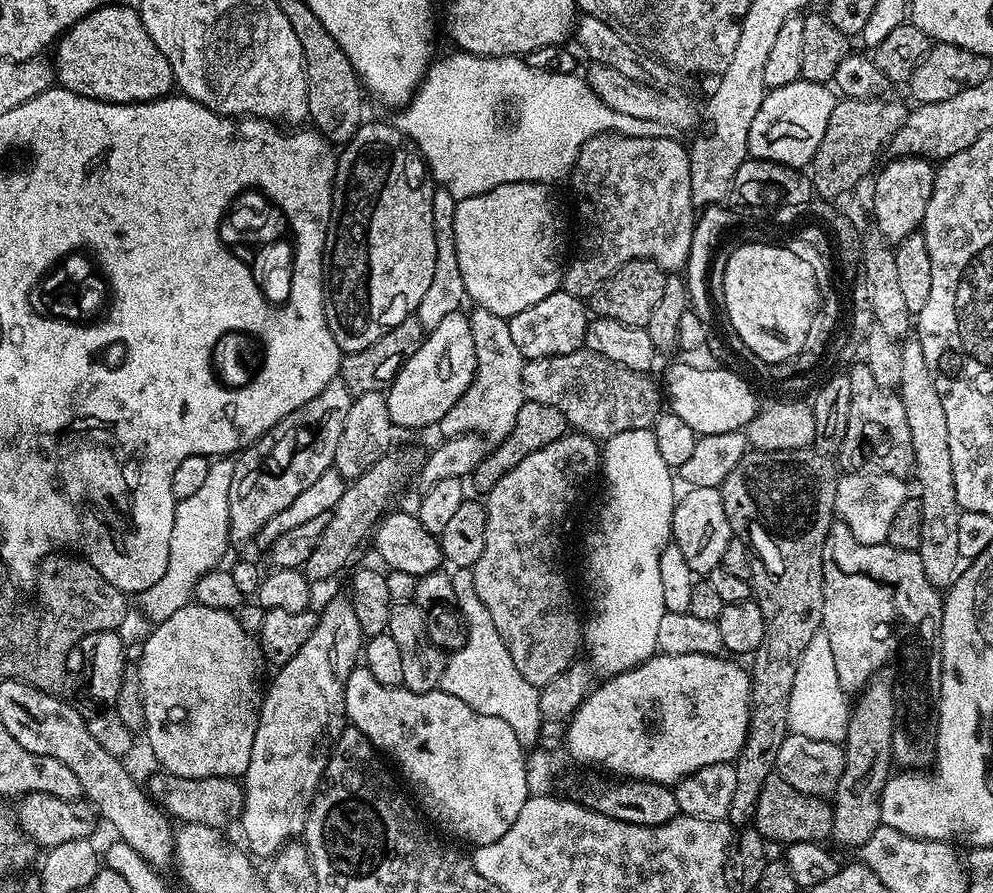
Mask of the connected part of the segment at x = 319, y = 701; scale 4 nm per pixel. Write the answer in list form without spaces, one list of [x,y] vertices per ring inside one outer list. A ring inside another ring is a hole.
[[[351,599],[332,600],[325,606],[324,613],[319,613],[314,634],[306,638],[302,650],[298,650],[290,662],[279,665],[277,672],[280,673],[273,678],[269,688],[267,685],[260,702],[260,721],[254,734],[254,746],[250,750],[250,766],[242,777],[244,810],[238,821],[238,828],[244,831],[243,843],[253,857],[271,858],[283,844],[295,841],[303,833],[308,807],[320,788],[320,777],[328,765],[332,745],[346,727],[346,678],[350,678],[361,659],[365,639]]]

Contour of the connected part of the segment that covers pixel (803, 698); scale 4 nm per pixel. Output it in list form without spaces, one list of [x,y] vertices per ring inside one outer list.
[[[823,630],[815,632],[798,662],[798,674],[794,674],[794,690],[790,690],[788,711],[789,729],[806,738],[818,738],[843,745],[847,738],[849,713],[850,696],[838,682],[838,670],[834,667],[830,638],[826,638]]]

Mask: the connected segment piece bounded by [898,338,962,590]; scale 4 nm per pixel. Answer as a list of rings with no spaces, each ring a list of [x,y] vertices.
[[[908,338],[900,344],[902,354],[902,378],[898,385],[898,395],[902,402],[902,410],[906,410],[906,422],[910,426],[910,442],[914,442],[914,480],[920,483],[920,509],[922,510],[922,542],[918,549],[922,558],[922,570],[926,578],[935,588],[947,590],[951,588],[962,568],[958,554],[958,518],[961,514],[960,504],[954,494],[954,466],[950,466],[950,429],[946,426],[946,413],[942,410],[942,398],[938,398],[938,389],[934,386],[934,378],[930,378],[930,370],[926,370],[926,358],[922,355],[920,341]]]

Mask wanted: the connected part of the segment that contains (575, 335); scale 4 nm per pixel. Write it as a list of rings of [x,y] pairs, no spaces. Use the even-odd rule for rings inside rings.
[[[563,290],[542,298],[542,302],[534,302],[534,306],[526,306],[522,314],[507,317],[510,339],[513,340],[514,346],[518,346],[518,354],[522,354],[525,360],[574,354],[584,347],[589,319],[590,312],[585,301]]]

